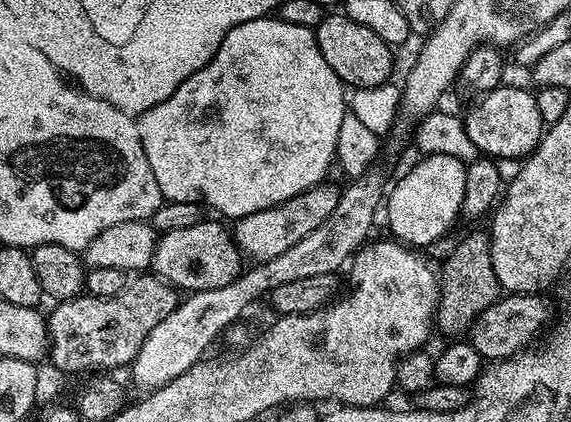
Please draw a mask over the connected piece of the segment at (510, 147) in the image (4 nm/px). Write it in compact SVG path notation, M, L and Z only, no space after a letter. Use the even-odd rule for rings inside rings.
M500 84L495 90L482 95L479 102L463 118L467 136L476 145L478 153L492 160L500 158L526 159L543 137L545 124L537 112L537 100L529 89Z

